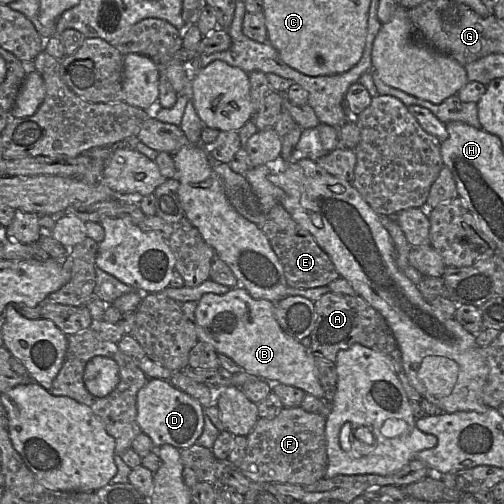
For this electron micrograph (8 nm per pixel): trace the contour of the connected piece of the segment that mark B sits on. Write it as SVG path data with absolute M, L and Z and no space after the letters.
M231 288L223 295L204 294L197 303L194 321L198 339L210 344L217 353L231 358L245 372L270 383L302 389L324 398L315 357L300 341L286 334L274 316L274 303L252 297L244 288Z

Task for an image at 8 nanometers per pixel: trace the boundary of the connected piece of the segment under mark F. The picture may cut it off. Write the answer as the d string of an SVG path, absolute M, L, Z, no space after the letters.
M284 407L272 418L259 418L246 436L245 456L238 470L256 483L282 483L310 485L322 477L328 462L325 436L326 417L311 413L302 407Z

